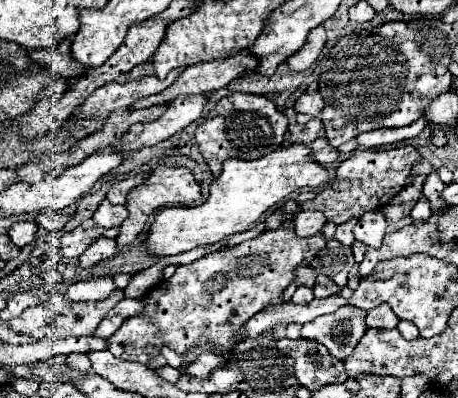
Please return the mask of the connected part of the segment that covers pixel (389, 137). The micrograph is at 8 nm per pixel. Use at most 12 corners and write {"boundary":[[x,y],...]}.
{"boundary":[[421,115],[407,127],[357,135],[363,149],[415,139],[427,125]]}

